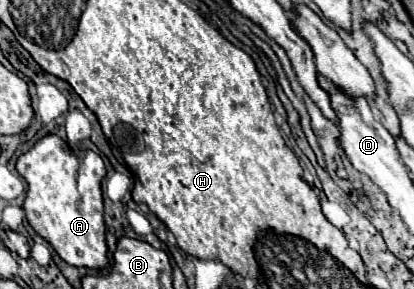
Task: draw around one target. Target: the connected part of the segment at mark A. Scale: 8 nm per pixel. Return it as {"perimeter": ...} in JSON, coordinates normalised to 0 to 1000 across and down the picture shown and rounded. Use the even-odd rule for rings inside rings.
{"perimeter":[[[118,464],[46,540],[41,595],[65,623],[56,727],[70,782],[109,824],[162,913],[234,934],[258,927],[263,879],[244,678],[244,623],[254,609],[249,547],[225,519],[176,526],[143,471]]]}

